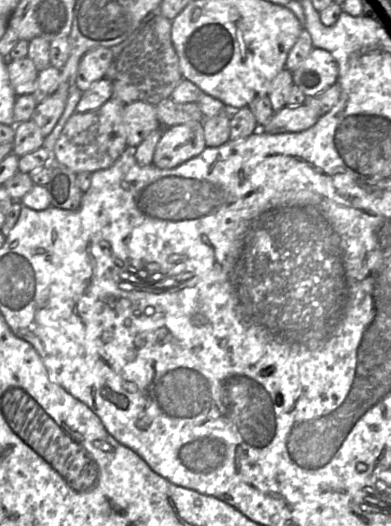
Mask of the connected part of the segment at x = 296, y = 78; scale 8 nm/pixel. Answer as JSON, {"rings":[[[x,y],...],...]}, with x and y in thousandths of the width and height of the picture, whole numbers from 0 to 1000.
{"rings":[[[801,91],[785,110],[747,135],[747,146],[749,160],[762,163],[783,184],[801,184],[864,154],[867,127],[844,99],[824,91]]]}

